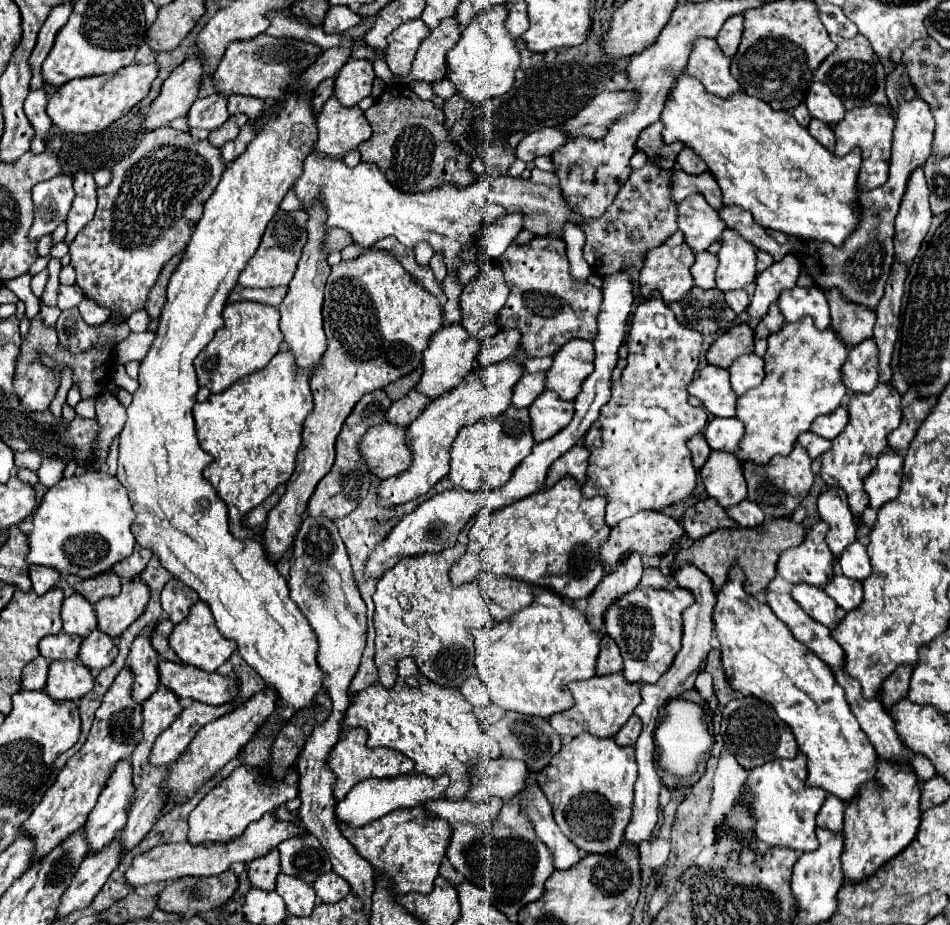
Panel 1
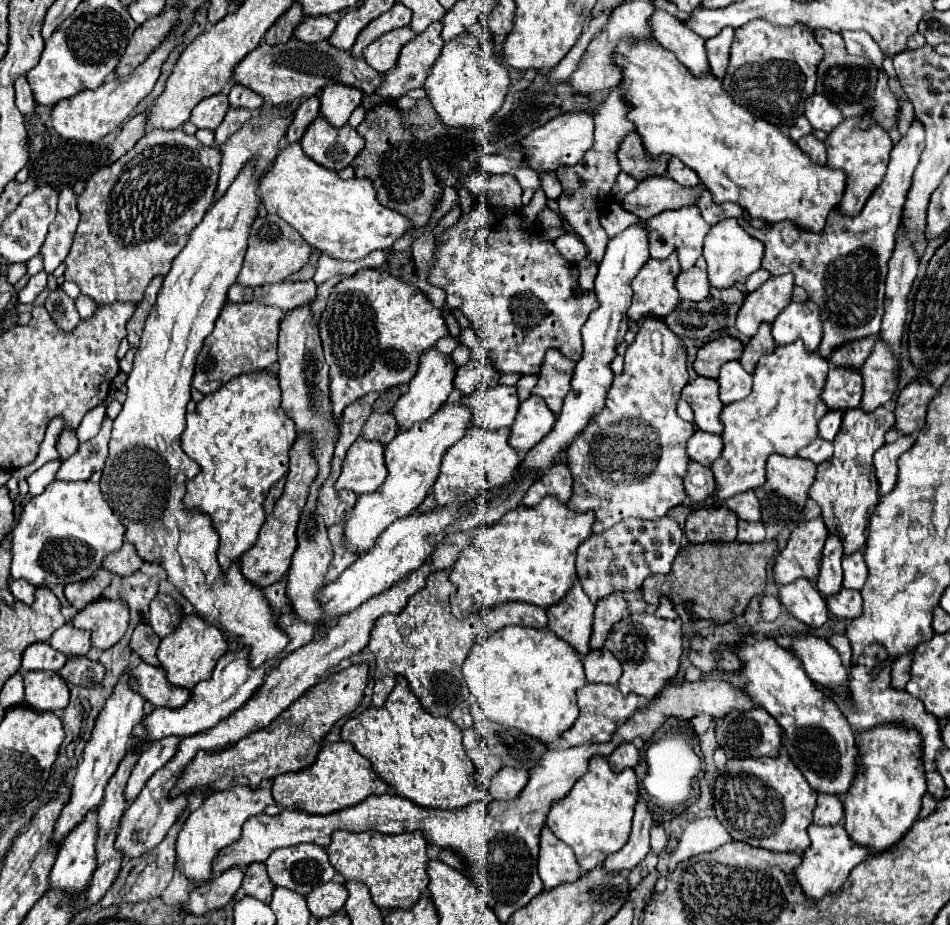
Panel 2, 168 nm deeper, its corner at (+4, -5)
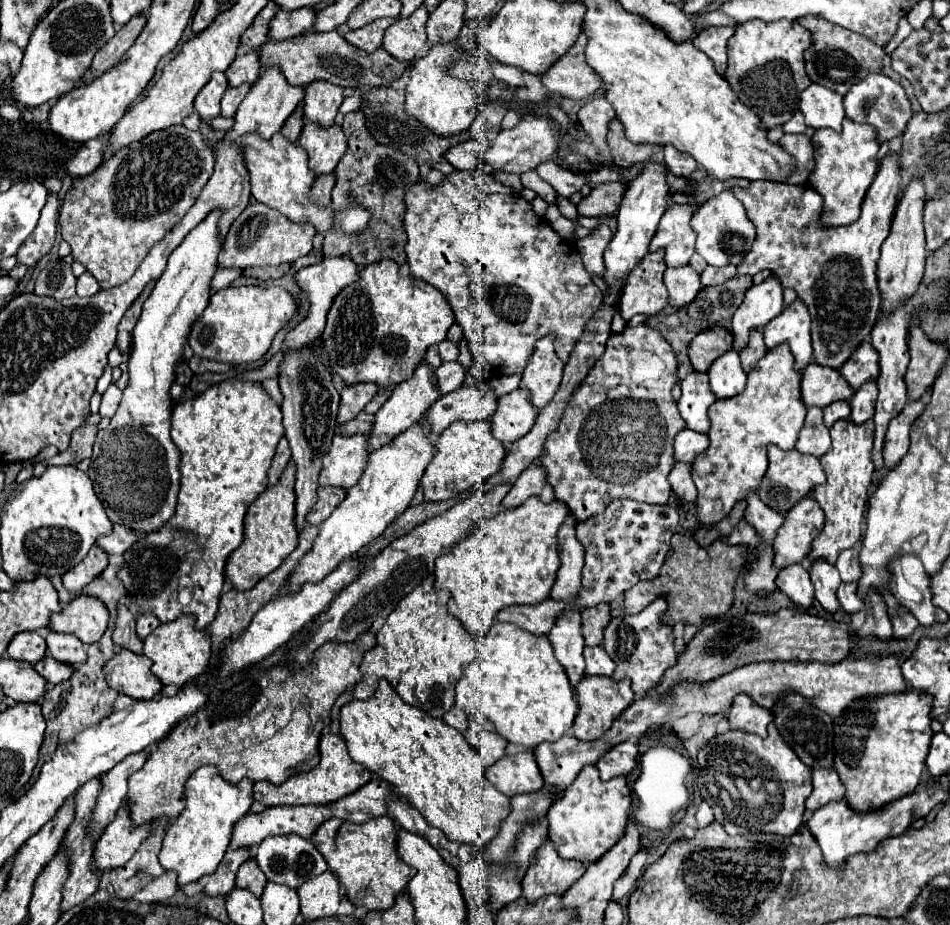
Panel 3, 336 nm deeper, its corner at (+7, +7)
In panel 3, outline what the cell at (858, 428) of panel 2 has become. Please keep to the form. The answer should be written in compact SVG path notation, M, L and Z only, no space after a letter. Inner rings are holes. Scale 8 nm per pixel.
M841 420L831 428L831 450L821 458L821 466L827 474L827 482L817 486L811 496L819 502L825 512L825 526L821 534L813 540L811 554L807 556L811 562L825 560L835 564L839 552L851 548L857 540L861 540L861 520L865 512L865 500L873 478L873 420L855 426L851 420Z

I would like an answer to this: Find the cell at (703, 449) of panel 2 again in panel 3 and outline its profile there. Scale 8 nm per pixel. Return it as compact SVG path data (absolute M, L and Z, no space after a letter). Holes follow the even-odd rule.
M689 428L681 430L675 436L675 462L685 462L691 464L699 454L703 454L709 446L709 438L707 434L697 434Z

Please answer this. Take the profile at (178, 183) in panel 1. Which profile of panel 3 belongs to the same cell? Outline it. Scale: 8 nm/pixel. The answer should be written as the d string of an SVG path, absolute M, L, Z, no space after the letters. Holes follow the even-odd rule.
M179 124L179 126L171 126L169 130L161 130L161 132L149 134L149 136L143 138L141 142L133 142L131 146L121 148L113 158L105 160L105 164L101 164L93 174L85 176L85 178L75 178L73 188L71 188L69 194L65 196L63 206L61 206L61 210L59 210L59 230L61 230L61 236L63 236L65 242L69 242L71 250L73 250L73 252L71 252L73 258L75 258L77 262L81 262L81 264L97 278L97 282L99 282L99 286L101 286L103 290L111 290L111 288L123 284L125 280L129 280L131 274L137 270L137 266L139 266L139 264L143 262L143 258L147 256L149 248L151 248L155 242L159 242L159 240L185 216L185 212L193 206L193 202L197 200L199 192L203 190L203 186L207 184L207 180L211 178L213 168L215 168L215 154L209 150L209 146L205 144L205 140L201 138L201 132L191 132L191 130L187 130L185 126Z

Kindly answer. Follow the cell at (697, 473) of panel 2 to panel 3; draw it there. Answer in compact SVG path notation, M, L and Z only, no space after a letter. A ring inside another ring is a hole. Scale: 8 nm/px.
M675 464L669 472L669 484L681 502L695 502L697 488L691 478L691 464Z

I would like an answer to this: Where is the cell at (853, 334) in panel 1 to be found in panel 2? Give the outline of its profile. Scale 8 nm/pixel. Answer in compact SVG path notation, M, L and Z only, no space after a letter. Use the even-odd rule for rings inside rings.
M862 338L860 342L850 342L848 346L840 346L840 350L830 354L830 362L834 366L850 366L862 368L864 360L870 356L874 346L874 338Z

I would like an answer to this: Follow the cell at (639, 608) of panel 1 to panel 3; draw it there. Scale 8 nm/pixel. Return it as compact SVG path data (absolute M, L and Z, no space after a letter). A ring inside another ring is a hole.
M655 598L639 614L617 616L605 628L603 648L607 650L609 658L613 658L613 662L617 664L611 678L613 680L629 678L631 688L637 698L647 696L659 684L663 672L677 664L677 652L673 648L673 632L671 632L671 628L661 624L661 614L665 612L665 606L667 606L665 598Z

